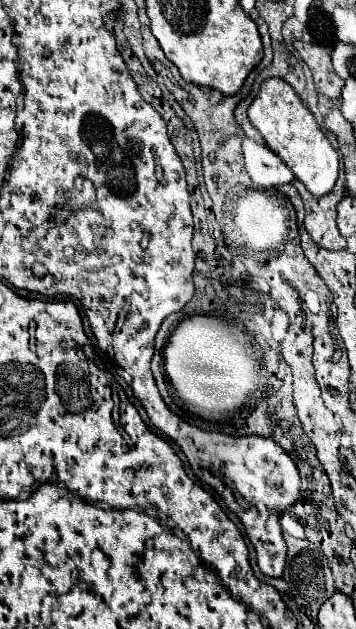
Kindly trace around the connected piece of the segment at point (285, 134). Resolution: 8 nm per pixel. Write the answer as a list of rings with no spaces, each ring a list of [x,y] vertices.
[[[279,77],[263,81],[261,91],[247,113],[269,149],[273,149],[281,157],[281,161],[315,197],[323,197],[333,189],[339,175],[339,153],[331,143],[327,143],[327,137],[319,129],[313,113],[301,103],[299,95],[289,83]]]

